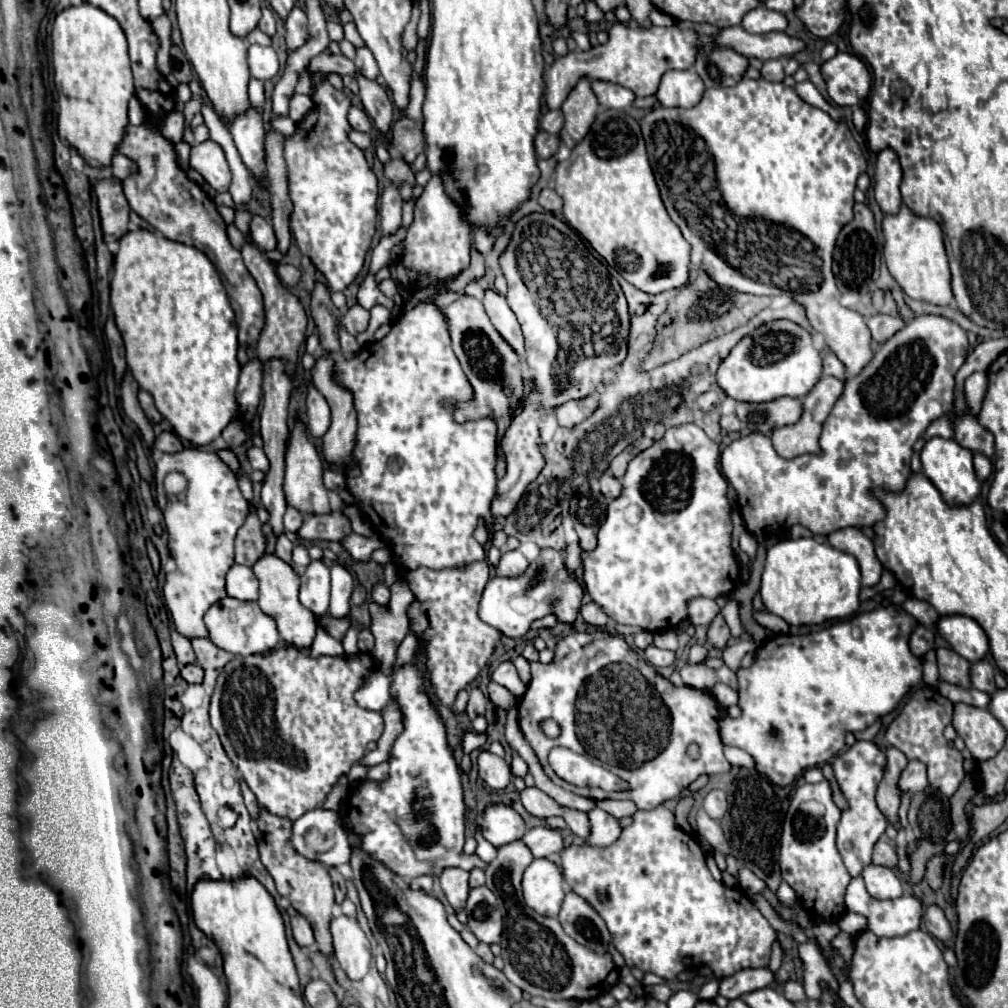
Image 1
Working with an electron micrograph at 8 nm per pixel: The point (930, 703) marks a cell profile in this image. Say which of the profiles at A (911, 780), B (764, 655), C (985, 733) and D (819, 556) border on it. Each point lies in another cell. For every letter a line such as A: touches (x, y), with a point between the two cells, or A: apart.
A: touches (925, 765)
B: touches (905, 700)
C: touches (952, 713)
D: apart

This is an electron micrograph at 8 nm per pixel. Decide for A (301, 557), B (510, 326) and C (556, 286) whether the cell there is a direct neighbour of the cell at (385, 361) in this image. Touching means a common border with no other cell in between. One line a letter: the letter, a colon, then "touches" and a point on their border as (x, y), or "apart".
A: apart
B: apart
C: touches (493, 500)

